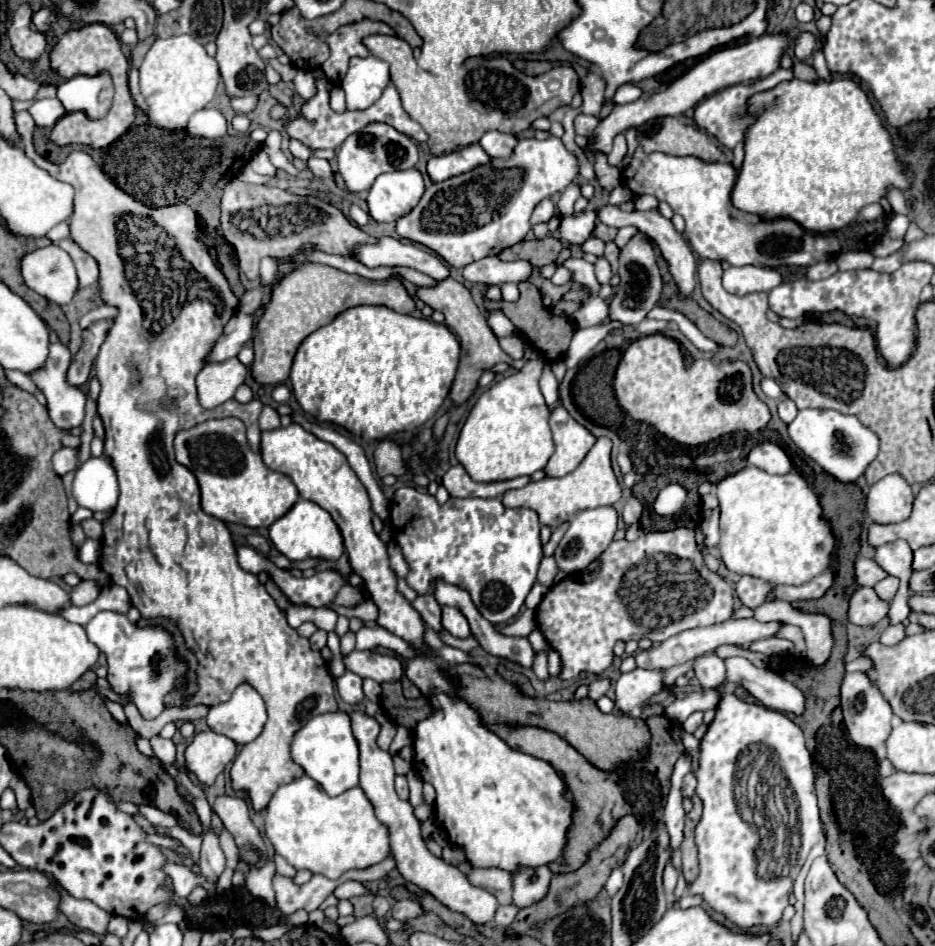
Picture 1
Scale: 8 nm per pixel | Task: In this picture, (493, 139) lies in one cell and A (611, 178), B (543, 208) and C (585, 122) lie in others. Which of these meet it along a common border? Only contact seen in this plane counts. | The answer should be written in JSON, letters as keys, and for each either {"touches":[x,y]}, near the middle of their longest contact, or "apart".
{"A":"apart","B":"apart","C":"apart"}

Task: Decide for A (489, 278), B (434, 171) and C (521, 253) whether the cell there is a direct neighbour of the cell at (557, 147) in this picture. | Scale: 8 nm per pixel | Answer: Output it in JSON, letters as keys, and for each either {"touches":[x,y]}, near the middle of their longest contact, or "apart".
{"A":{"touches":[480,259]},"B":{"touches":[463,172]},"C":{"touches":[512,245]}}

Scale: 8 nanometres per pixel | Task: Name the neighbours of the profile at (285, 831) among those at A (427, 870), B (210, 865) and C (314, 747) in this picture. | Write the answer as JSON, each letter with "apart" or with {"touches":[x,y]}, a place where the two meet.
{"A":{"touches":[377,816]},"B":"apart","C":{"touches":[324,789]}}

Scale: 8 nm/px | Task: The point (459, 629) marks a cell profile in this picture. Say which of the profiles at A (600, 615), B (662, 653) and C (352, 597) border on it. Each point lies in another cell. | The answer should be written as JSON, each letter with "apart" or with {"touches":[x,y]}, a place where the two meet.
{"A":"apart","B":"apart","C":"apart"}

